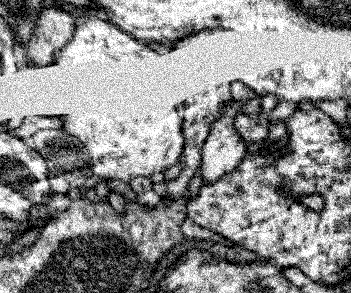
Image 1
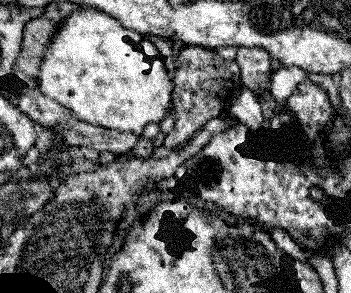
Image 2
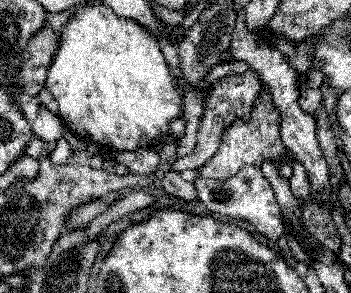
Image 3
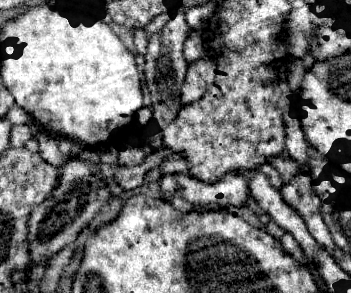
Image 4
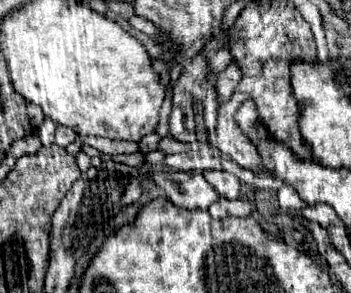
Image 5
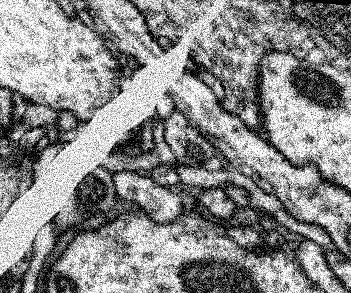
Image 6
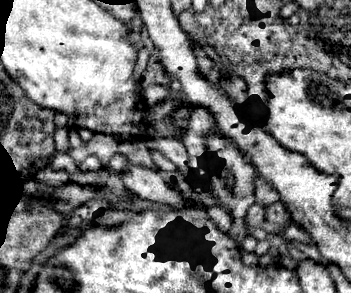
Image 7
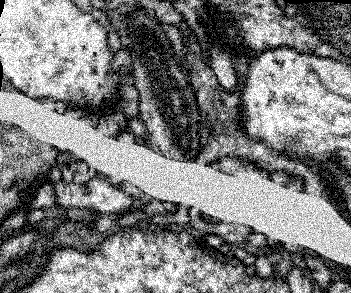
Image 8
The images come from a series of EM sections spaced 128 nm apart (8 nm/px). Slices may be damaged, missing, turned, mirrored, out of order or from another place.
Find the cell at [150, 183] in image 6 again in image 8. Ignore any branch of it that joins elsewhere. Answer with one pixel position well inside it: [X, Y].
[98, 194]

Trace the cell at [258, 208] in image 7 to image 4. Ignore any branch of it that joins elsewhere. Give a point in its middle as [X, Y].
[175, 166]

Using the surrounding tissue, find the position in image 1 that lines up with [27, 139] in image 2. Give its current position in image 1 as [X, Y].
[26, 170]

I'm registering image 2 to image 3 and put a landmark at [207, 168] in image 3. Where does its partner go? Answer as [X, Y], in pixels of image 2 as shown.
[183, 146]

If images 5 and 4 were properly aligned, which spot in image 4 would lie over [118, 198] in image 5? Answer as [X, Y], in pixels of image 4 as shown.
[90, 194]

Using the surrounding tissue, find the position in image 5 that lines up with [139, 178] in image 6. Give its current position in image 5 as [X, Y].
[156, 168]

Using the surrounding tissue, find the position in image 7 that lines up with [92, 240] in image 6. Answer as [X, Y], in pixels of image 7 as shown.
[118, 241]

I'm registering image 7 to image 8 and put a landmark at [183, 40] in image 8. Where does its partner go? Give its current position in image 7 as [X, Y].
[187, 57]

